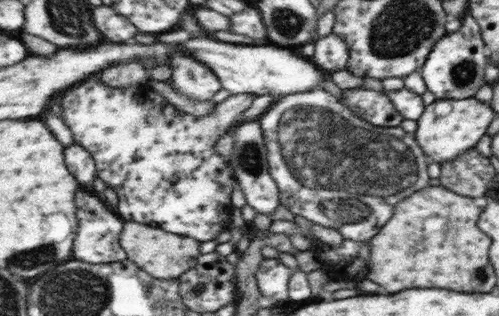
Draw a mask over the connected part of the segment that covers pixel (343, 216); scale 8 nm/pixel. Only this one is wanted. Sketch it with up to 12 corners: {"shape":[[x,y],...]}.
{"shape":[[324,90],[257,120],[278,204],[372,238],[432,186],[415,133]]}

